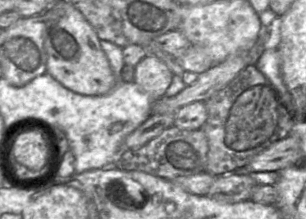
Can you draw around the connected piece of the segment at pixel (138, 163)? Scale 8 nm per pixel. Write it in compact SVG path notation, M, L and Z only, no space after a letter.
M172 125L142 147L125 150L115 162L114 167L122 171L141 171L173 180L205 172L208 151L207 137L202 129L186 130Z

